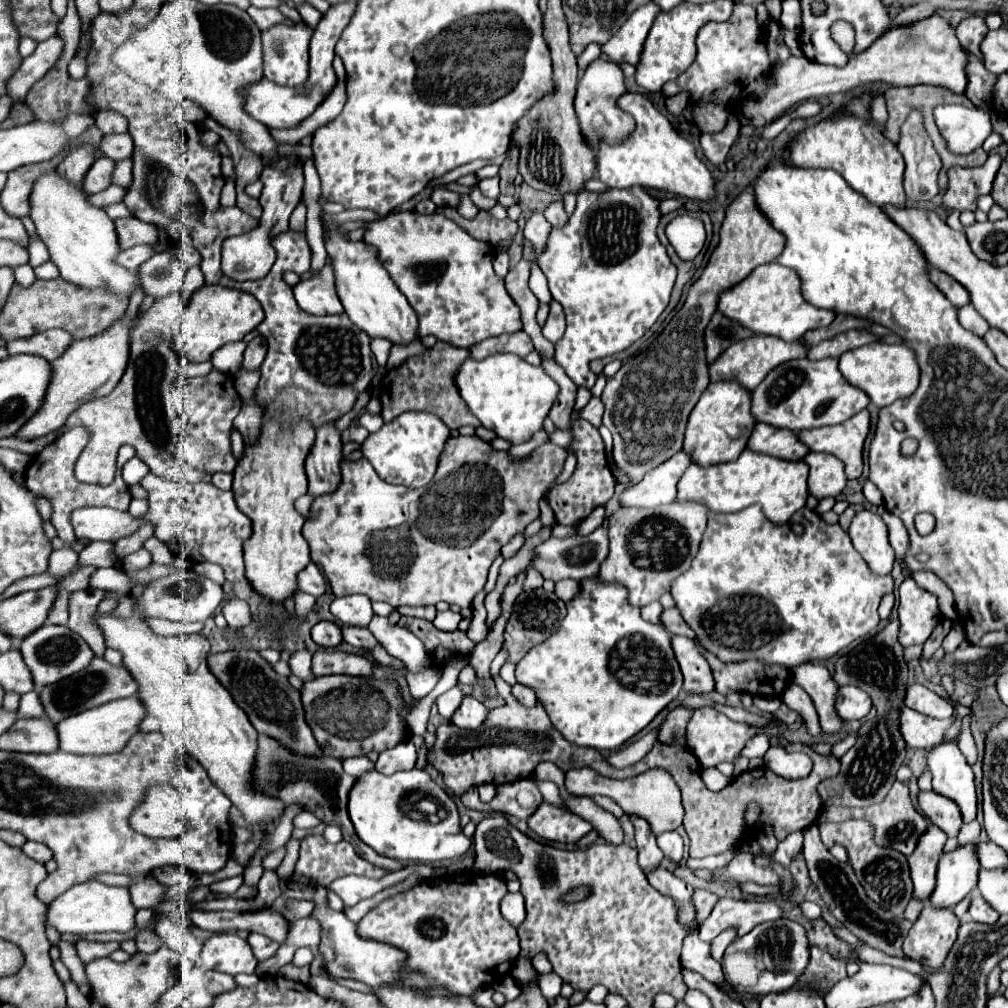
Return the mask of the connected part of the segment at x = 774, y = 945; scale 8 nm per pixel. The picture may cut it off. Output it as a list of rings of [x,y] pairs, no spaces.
[[[784,918],[760,924],[746,936],[736,938],[728,948],[728,956],[722,958],[722,968],[726,980],[736,992],[752,992],[758,996],[766,996],[772,992],[790,990],[798,976],[804,972],[808,958],[810,952],[806,930],[798,922]]]

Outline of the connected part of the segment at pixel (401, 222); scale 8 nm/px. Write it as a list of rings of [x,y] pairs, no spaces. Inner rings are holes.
[[[388,212],[374,222],[366,222],[364,228],[364,244],[374,246],[378,250],[378,258],[388,270],[394,284],[408,298],[410,306],[418,314],[418,332],[420,338],[426,334],[434,334],[438,340],[444,340],[458,348],[470,348],[472,344],[520,330],[520,310],[514,300],[508,296],[504,288],[504,280],[498,278],[492,270],[492,260],[496,250],[490,244],[484,244],[472,238],[462,226],[442,214],[420,216],[418,212]]]

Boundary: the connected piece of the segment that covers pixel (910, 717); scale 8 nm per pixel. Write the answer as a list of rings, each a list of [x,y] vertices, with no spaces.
[[[960,705],[957,715],[948,720],[936,720],[936,718],[928,718],[924,714],[912,712],[906,706],[900,706],[900,734],[904,736],[908,748],[932,748],[938,742],[942,742],[946,728],[957,717],[964,716],[971,711],[971,708]]]

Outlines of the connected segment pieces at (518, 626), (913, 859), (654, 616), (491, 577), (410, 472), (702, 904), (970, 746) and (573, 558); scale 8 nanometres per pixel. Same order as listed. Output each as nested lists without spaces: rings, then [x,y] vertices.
[[[532,590],[532,592],[522,592],[516,602],[514,602],[514,610],[512,616],[506,624],[506,632],[504,632],[504,646],[502,650],[506,652],[506,660],[516,664],[520,662],[520,658],[524,656],[524,652],[528,652],[532,646],[544,642],[548,636],[552,636],[552,632],[556,632],[560,628],[560,620],[556,618],[558,612],[558,602],[556,596],[546,596],[542,594],[544,590]]]
[[[930,826],[930,830],[920,838],[916,852],[908,858],[910,874],[914,882],[914,898],[928,900],[936,888],[936,866],[946,844],[948,836],[938,828]]]
[[[656,602],[656,604],[648,604],[648,606],[642,608],[642,618],[648,620],[648,622],[652,622],[652,624],[658,624],[658,626],[664,628],[664,624],[662,624],[662,620],[660,620],[662,612],[664,612],[664,608],[660,606],[660,602]]]
[[[498,556],[498,558],[494,560],[494,564],[492,564],[492,568],[490,568],[490,574],[488,574],[488,582],[486,582],[486,586],[484,586],[486,592],[492,592],[492,590],[494,590],[494,586],[496,586],[496,578],[498,578],[498,568],[500,568],[502,562],[504,562],[502,556]]]
[[[404,412],[392,422],[384,424],[378,432],[370,434],[362,444],[362,454],[372,462],[376,474],[384,482],[422,488],[432,480],[448,436],[450,428],[438,416],[430,412]]]
[[[696,890],[694,892],[694,904],[696,904],[696,910],[698,910],[698,924],[708,916],[708,912],[712,912],[712,904],[718,900],[716,894],[708,892],[708,890]]]
[[[966,715],[962,718],[958,747],[966,756],[968,763],[972,767],[977,759],[977,748],[970,729],[971,720],[972,715]]]
[[[600,526],[588,536],[568,536],[568,538],[548,538],[544,544],[536,548],[536,558],[532,568],[536,568],[544,578],[550,578],[554,582],[564,580],[564,578],[574,578],[574,580],[584,580],[584,578],[594,578],[600,564],[608,558],[608,528]]]

